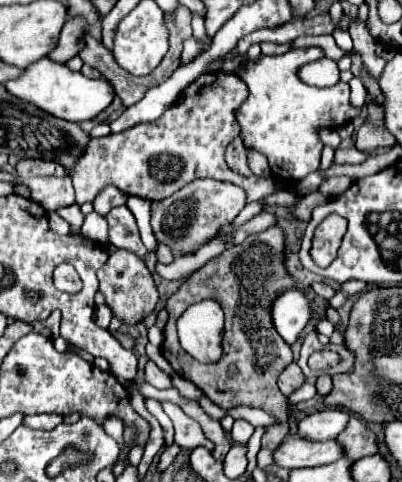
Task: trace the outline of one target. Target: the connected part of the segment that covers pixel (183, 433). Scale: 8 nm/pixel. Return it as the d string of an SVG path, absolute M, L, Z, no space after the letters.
M162 401L160 403L164 413L172 419L174 423L174 429L176 429L176 443L180 443L180 447L186 447L186 449L194 449L194 447L204 446L210 451L214 450L214 443L204 437L204 431L202 427L190 419L176 403L170 403L170 401Z

